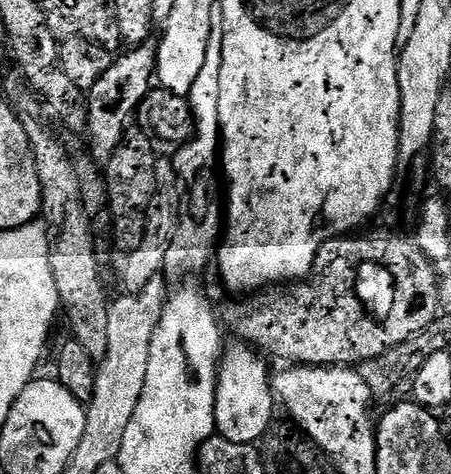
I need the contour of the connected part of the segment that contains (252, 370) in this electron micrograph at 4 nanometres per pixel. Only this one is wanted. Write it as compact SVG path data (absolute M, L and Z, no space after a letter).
M245 343L234 344L238 345L227 344L225 346L218 366L218 386L216 387L216 399L214 400L214 427L217 436L232 439L232 443L254 445L261 442L262 438L266 436L266 430L275 420L274 405L276 406L276 398L272 384L272 373L271 370L266 370L265 363L267 364L267 362L251 346Z

